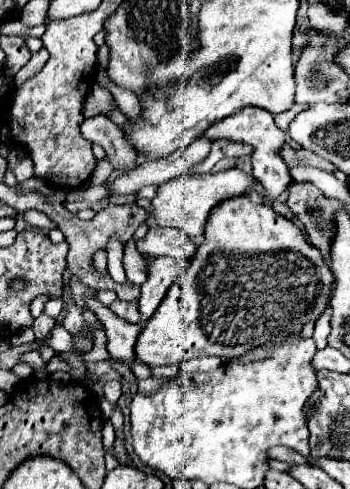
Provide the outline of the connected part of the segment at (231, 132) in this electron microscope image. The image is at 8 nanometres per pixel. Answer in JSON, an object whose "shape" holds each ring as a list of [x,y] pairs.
{"shape":[[[245,108],[217,124],[211,126],[211,130],[205,132],[207,138],[229,138],[229,140],[235,140],[235,142],[245,142],[245,144],[251,144],[255,146],[255,152],[253,152],[253,176],[255,180],[263,186],[265,194],[263,196],[263,204],[271,206],[275,202],[275,198],[279,198],[291,184],[291,176],[289,176],[289,168],[287,164],[279,158],[279,148],[281,144],[285,142],[285,132],[279,130],[273,122],[273,114],[269,114],[267,110],[259,110],[259,108]]]}

